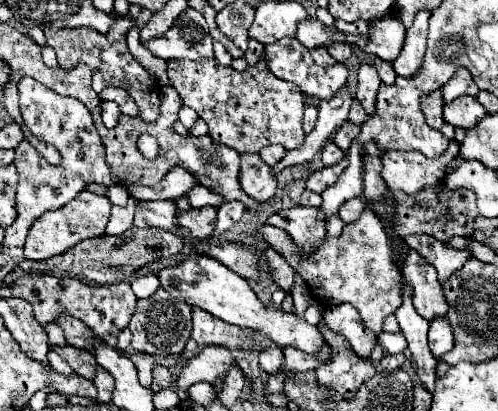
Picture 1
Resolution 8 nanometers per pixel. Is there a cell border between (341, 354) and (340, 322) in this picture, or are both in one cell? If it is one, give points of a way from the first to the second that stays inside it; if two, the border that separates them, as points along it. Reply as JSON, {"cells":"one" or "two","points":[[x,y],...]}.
{"cells":"two","points":[[322,318],[332,332],[341,334],[348,340],[349,345],[352,345],[353,351],[358,356],[369,358]]}

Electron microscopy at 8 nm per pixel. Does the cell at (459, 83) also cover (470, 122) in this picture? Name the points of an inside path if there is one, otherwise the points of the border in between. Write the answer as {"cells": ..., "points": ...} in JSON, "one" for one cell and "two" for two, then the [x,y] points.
{"cells":"two","points":[[445,105],[451,104],[454,100],[456,100],[456,98],[460,98],[460,96],[473,96],[474,98],[477,98]]}

